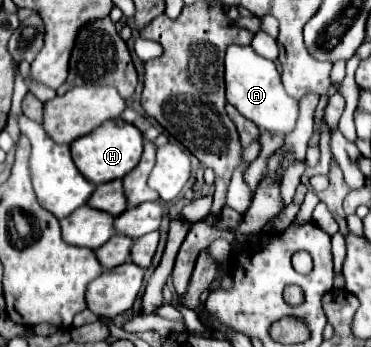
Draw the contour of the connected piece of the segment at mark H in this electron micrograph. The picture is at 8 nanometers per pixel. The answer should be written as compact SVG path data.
M112 118L100 124L90 134L74 140L70 144L70 150L72 150L72 158L80 174L88 182L98 186L98 184L104 184L116 178L124 178L130 170L138 166L140 156L142 156L142 132L134 124L124 122L122 118Z

